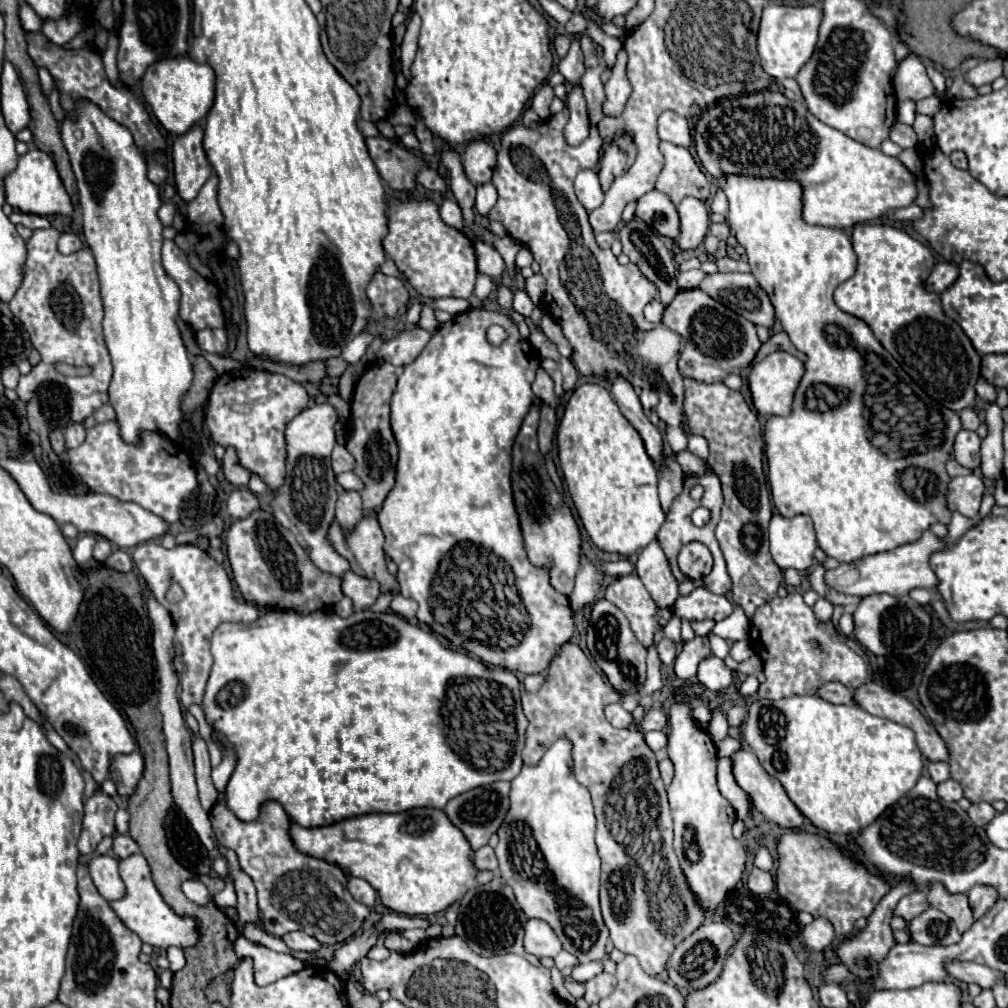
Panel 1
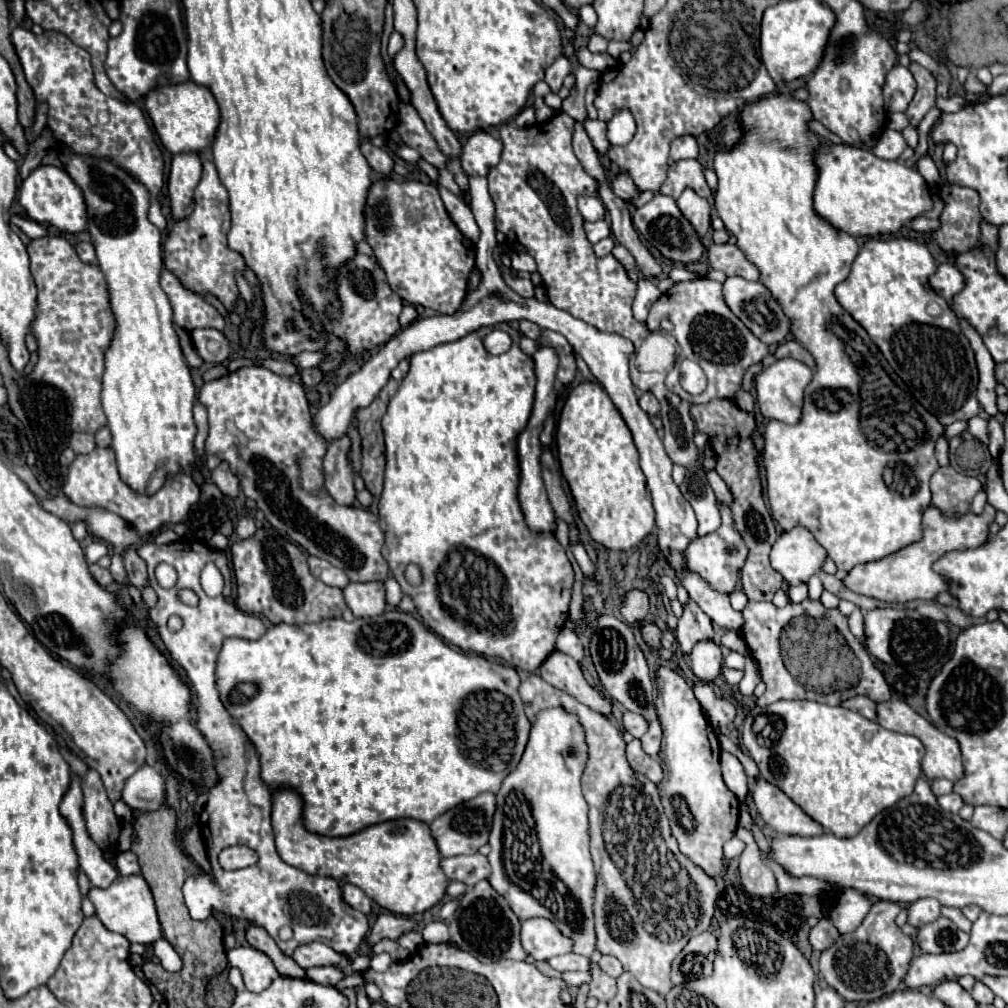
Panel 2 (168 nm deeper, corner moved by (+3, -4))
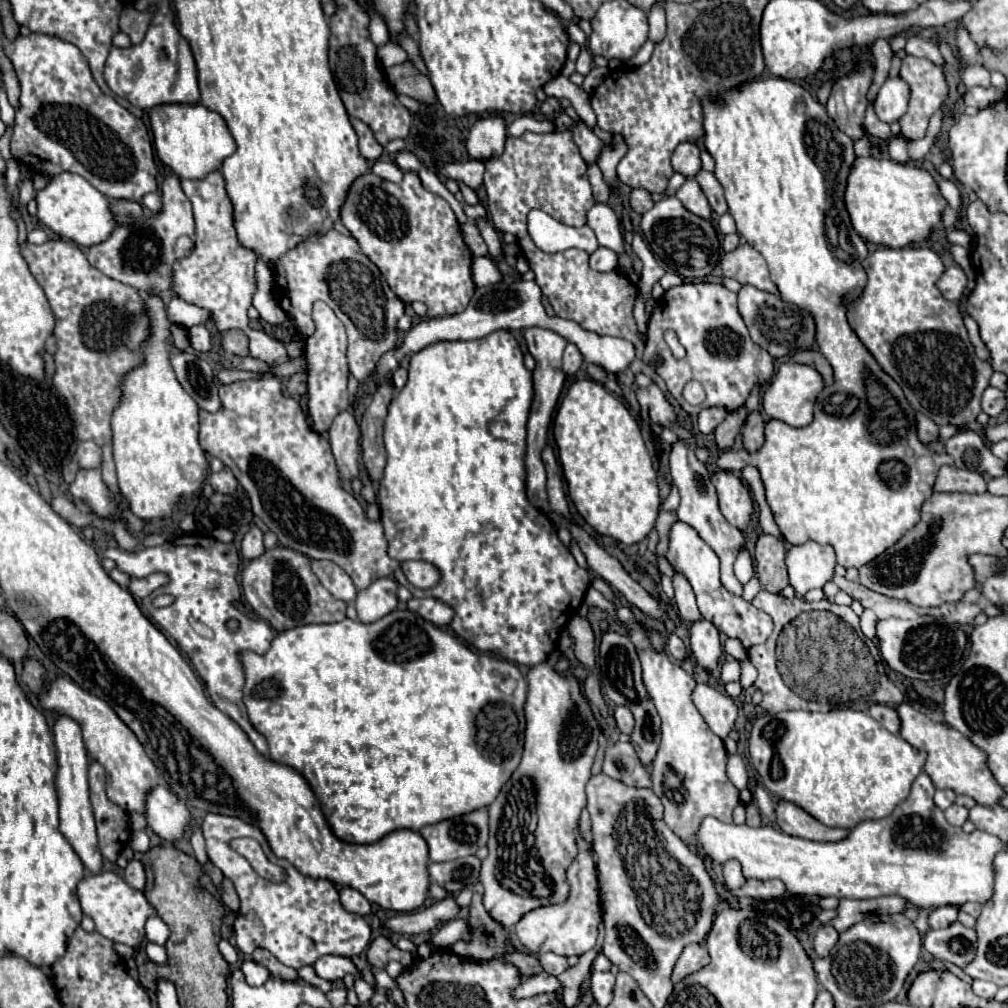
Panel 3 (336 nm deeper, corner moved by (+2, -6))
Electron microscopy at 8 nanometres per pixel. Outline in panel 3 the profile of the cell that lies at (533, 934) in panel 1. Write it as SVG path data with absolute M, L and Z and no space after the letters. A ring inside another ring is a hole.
M578 836L578 856L574 864L568 868L568 882L572 886L570 900L560 906L544 906L536 908L522 916L516 924L514 932L518 942L534 956L554 952L558 956L580 956L594 948L598 938L598 920L600 920L600 890L598 890L598 874L594 862L586 850L586 842Z

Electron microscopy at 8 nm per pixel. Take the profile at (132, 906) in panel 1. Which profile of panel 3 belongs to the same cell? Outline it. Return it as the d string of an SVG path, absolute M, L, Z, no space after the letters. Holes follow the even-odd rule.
M100 872L96 876L82 878L78 884L78 900L82 904L84 914L88 914L94 920L96 932L100 932L108 940L122 942L122 944L128 944L134 948L140 946L140 942L146 936L146 932L144 932L146 920L156 914L154 906L146 900L144 892L130 888L114 872Z

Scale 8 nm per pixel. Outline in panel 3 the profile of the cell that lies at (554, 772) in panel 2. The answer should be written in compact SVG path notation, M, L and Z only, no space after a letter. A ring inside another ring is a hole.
M560 652L548 656L546 662L530 668L528 672L528 698L526 712L526 744L520 766L512 778L502 786L498 798L488 806L490 812L490 840L488 858L482 862L480 880L484 884L484 904L490 916L500 924L514 926L524 914L552 904L564 904L570 896L566 870L578 854L576 830L580 812L586 806L584 786L590 778L590 768L598 750L600 728L592 718L588 700L584 698L578 680L554 672L554 662Z

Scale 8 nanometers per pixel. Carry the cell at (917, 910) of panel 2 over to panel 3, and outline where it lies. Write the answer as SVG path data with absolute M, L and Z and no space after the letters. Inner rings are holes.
M942 906L942 908L934 908L928 914L928 924L930 928L946 928L956 920L958 908L956 906Z

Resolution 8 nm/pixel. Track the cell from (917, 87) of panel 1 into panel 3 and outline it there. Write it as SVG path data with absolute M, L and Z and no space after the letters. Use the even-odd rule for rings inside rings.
M900 76L888 78L882 84L882 88L878 90L878 96L874 102L874 112L886 124L896 122L904 116L908 98L910 98L910 86Z

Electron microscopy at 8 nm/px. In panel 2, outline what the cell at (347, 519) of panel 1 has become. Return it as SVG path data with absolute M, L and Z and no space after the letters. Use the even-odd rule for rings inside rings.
M347 434L333 440L323 460L325 468L325 486L337 504L351 506L355 504L355 488L353 488L353 468L349 462L351 440Z

